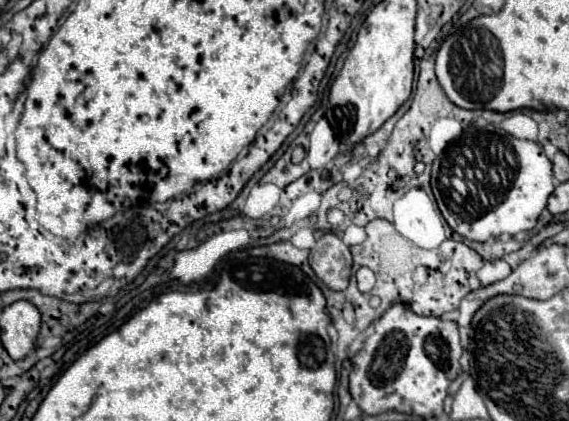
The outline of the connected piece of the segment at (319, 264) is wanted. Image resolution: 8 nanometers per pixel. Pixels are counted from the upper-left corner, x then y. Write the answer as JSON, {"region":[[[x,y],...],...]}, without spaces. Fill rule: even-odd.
{"region":[[[322,235],[316,241],[316,247],[310,249],[308,261],[326,287],[334,291],[344,291],[348,287],[348,279],[352,273],[352,255],[338,235]]]}

